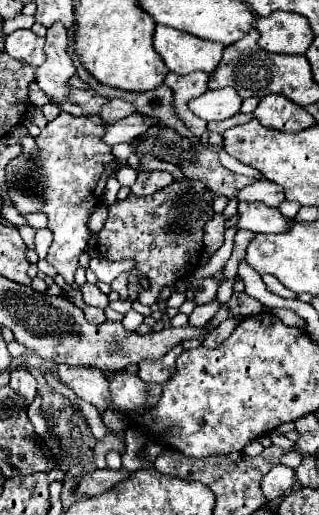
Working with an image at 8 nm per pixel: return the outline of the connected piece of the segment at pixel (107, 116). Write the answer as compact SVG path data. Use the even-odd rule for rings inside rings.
M111 100L107 104L103 104L103 110L101 110L101 120L103 124L111 124L111 120L121 120L121 118L127 118L135 112L135 106L133 104L127 104L123 100Z

